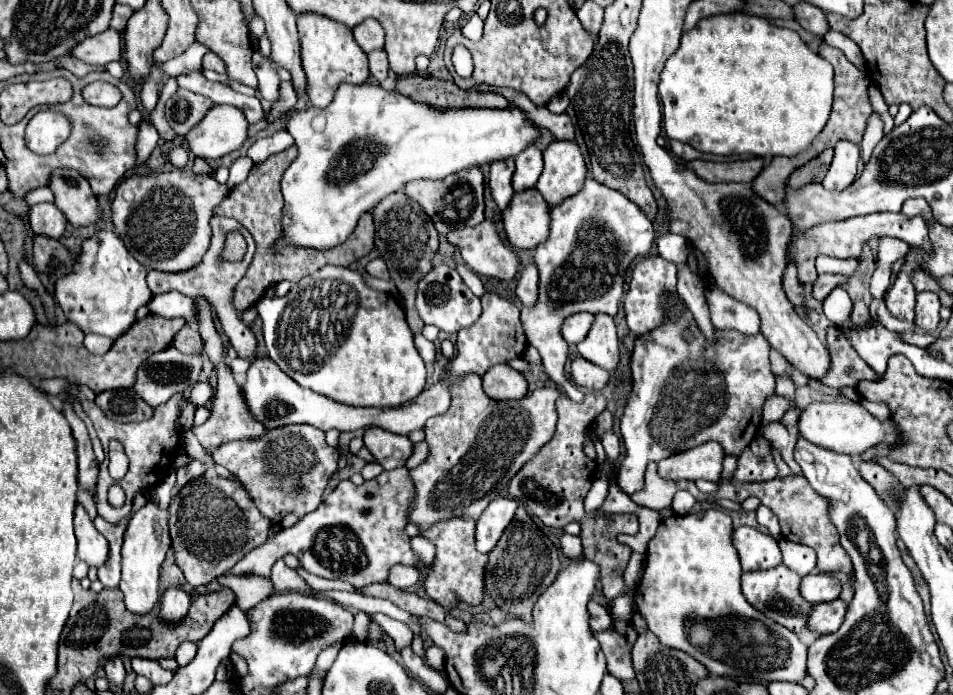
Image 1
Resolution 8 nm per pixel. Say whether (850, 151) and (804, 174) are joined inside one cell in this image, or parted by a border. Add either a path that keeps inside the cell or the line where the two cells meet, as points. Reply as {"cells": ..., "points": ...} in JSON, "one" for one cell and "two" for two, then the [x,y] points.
{"cells":"two","points":[[821,183],[822,180],[826,177],[830,164],[832,163],[834,157],[834,149]]}

